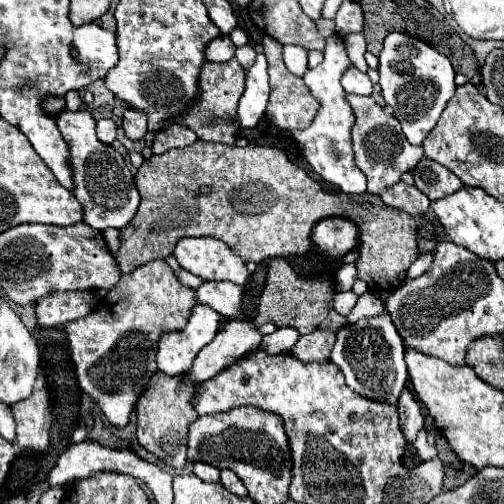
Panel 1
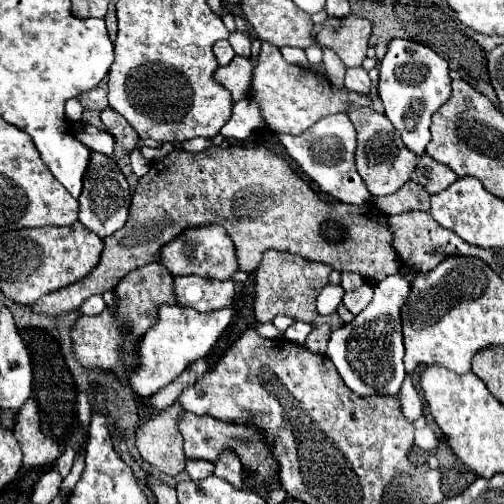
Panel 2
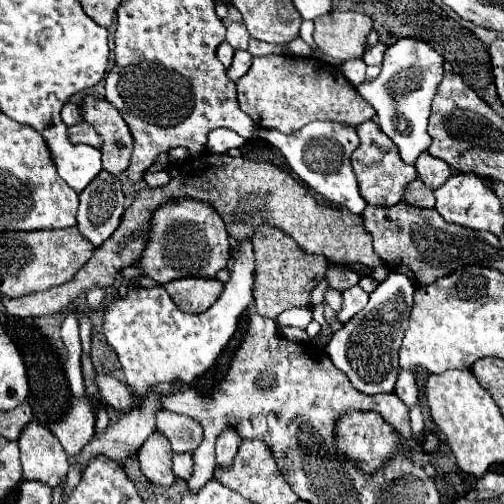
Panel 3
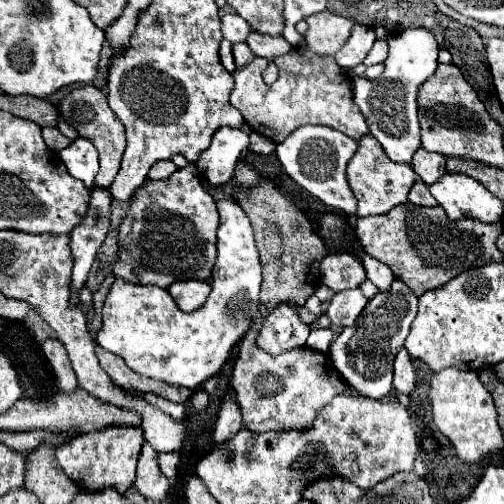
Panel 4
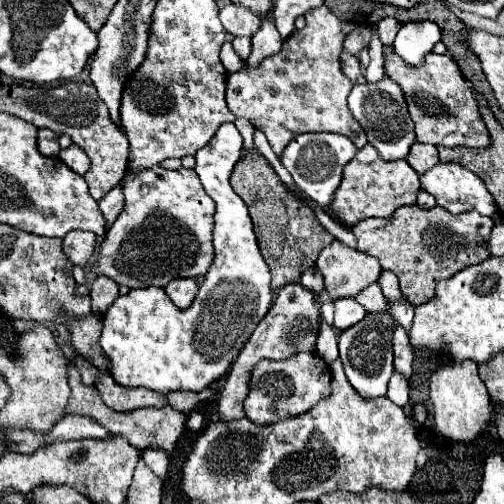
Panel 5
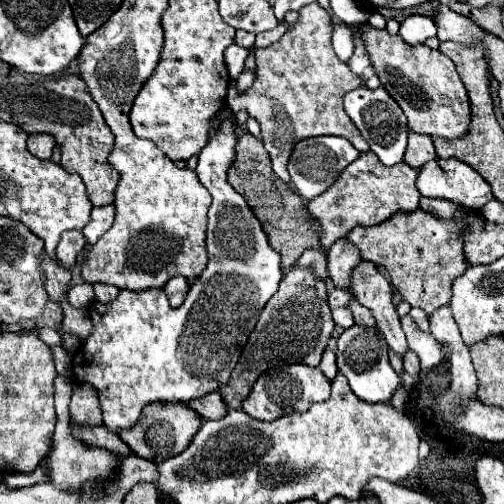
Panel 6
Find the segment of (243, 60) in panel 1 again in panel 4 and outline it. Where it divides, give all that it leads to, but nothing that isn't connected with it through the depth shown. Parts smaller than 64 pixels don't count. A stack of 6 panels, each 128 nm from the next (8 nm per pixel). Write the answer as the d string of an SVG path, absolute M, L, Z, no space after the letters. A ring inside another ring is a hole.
M226 12L226 14L222 16L222 34L224 34L224 38L230 40L232 44L244 42L244 40L248 38L248 34L250 34L250 26L248 26L248 22L246 22L240 14L236 14L236 12Z

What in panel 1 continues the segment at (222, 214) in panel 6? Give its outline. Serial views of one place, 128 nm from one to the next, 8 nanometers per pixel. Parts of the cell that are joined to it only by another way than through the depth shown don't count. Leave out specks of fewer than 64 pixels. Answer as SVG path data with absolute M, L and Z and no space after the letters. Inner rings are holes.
M258 54L252 68L246 70L246 90L240 98L236 120L240 128L254 128L265 115L268 104L268 72L266 56ZM196 304L190 312L188 326L178 332L164 332L158 340L156 364L166 376L188 372L196 354L212 342L220 326L220 314L208 306Z

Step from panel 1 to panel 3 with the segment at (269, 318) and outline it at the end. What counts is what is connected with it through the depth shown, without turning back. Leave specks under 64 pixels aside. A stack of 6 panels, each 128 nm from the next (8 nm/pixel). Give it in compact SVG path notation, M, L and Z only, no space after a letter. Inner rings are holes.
M264 222L252 238L254 256L256 256L256 312L260 316L276 320L276 316L288 308L306 308L310 306L308 298L312 288L324 280L324 272L328 268L328 260L324 256L306 254L296 240L292 240L280 228Z

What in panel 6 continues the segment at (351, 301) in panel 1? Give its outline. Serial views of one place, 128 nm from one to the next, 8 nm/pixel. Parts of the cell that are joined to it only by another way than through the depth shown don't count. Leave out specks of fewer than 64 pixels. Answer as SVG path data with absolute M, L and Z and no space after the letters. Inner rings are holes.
M334 308L334 310L332 310L332 318L334 318L334 322L336 322L340 328L350 328L350 326L354 324L354 318L352 318L350 308Z

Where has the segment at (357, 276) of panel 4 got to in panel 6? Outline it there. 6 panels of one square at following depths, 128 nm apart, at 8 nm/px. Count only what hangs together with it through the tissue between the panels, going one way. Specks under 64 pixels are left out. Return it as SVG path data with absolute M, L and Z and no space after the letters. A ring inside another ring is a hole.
M346 238L338 240L328 252L328 274L334 280L336 288L350 288L350 274L356 264L360 264L358 248Z

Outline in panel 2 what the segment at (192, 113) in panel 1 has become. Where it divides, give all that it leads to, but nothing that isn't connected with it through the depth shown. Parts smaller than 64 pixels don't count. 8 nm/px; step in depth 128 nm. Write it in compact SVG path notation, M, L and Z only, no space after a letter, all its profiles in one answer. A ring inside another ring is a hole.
M234 56L234 60L228 66L220 66L216 70L216 80L230 90L232 98L238 102L250 92L250 80L252 80L252 62L250 58Z

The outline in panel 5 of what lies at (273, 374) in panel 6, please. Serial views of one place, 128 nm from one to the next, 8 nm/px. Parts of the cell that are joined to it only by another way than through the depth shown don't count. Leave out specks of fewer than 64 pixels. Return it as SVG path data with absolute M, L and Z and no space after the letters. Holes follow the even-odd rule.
M300 352L286 360L260 360L252 370L250 394L244 400L246 416L256 424L272 424L280 418L308 412L316 402L330 394L330 368L318 354Z

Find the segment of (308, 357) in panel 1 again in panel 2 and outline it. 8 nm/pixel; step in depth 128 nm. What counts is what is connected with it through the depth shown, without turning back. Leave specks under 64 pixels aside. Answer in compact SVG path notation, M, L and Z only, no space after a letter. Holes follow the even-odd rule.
M320 324L320 326L314 326L314 330L308 334L306 338L306 348L310 352L316 352L316 354L324 354L326 352L326 346L328 346L328 340L330 340L330 326L328 324Z

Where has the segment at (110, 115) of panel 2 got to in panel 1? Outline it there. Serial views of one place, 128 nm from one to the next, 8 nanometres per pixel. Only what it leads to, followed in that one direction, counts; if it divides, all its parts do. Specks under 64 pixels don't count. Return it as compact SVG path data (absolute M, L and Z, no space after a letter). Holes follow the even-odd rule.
M126 110L122 116L122 130L128 140L142 140L146 136L146 116L142 112Z

